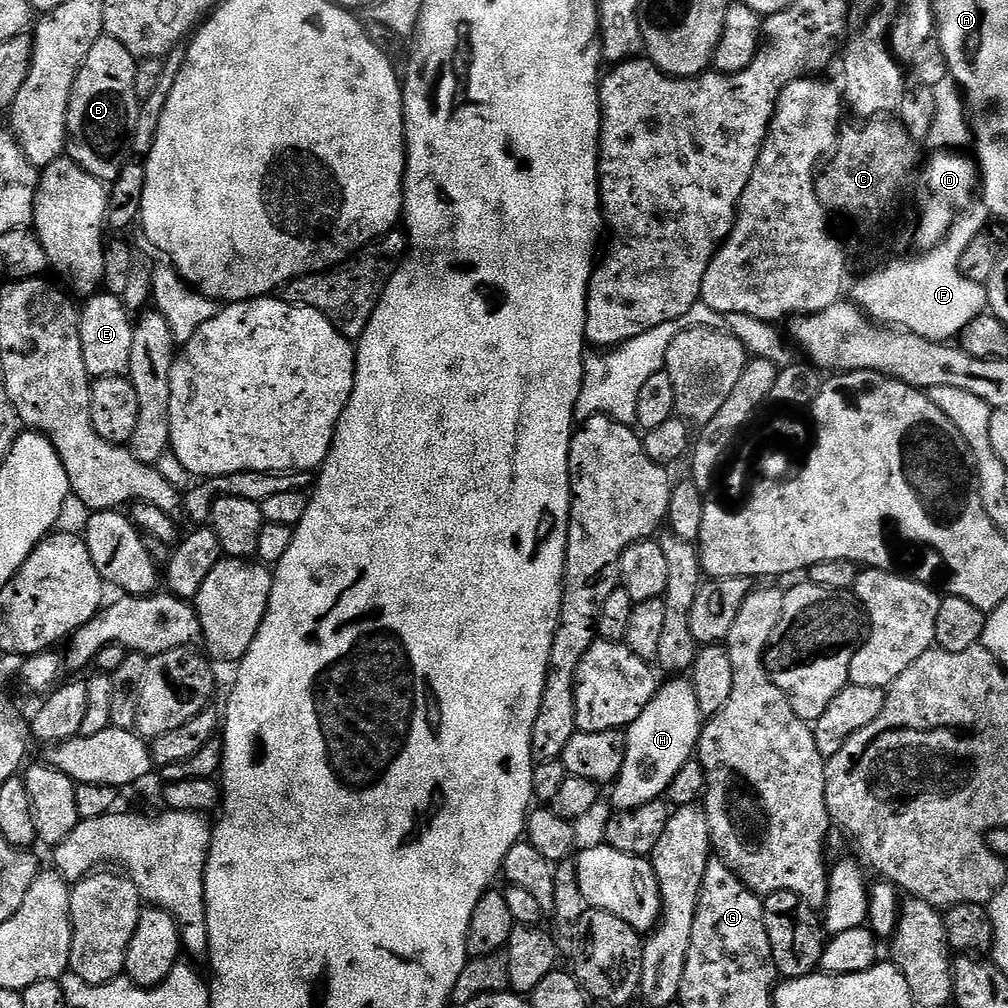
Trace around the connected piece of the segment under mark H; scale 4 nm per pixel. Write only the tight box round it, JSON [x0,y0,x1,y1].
[611,678,702,812]

